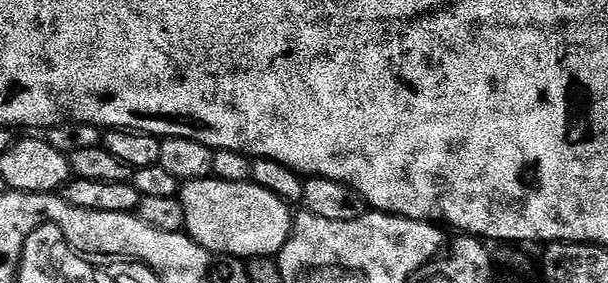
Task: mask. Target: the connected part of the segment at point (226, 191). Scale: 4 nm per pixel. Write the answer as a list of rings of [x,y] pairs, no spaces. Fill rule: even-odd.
[[[212,176],[184,182],[181,201],[186,233],[215,256],[244,260],[271,258],[278,255],[291,234],[293,214],[287,211],[290,210],[288,203],[282,202],[273,192],[255,185],[254,181],[233,184]]]

